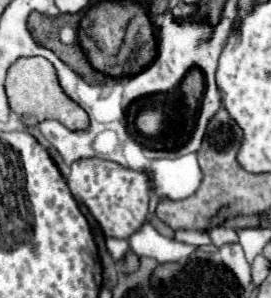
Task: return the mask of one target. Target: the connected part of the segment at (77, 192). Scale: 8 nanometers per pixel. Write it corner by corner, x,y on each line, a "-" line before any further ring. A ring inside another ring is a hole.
85,158
71,164
67,186
75,200
81,200
93,218
99,222
101,230
109,238
129,238
147,218
147,204
149,204
149,180
153,176
149,172
135,172
123,168
115,162
101,160
101,158

